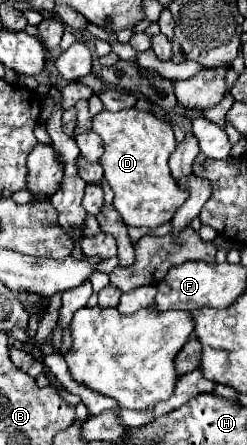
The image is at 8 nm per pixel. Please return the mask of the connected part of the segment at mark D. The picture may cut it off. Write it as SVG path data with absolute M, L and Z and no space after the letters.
M122 109L122 111L102 111L92 119L92 131L98 133L104 139L104 155L100 157L100 163L104 167L104 175L114 191L114 207L122 215L124 223L128 227L148 227L156 229L158 225L170 223L178 207L186 201L188 193L182 191L176 183L176 179L170 173L168 167L168 157L176 149L176 139L172 133L172 127L168 121L156 117L150 111L140 111L140 109Z

